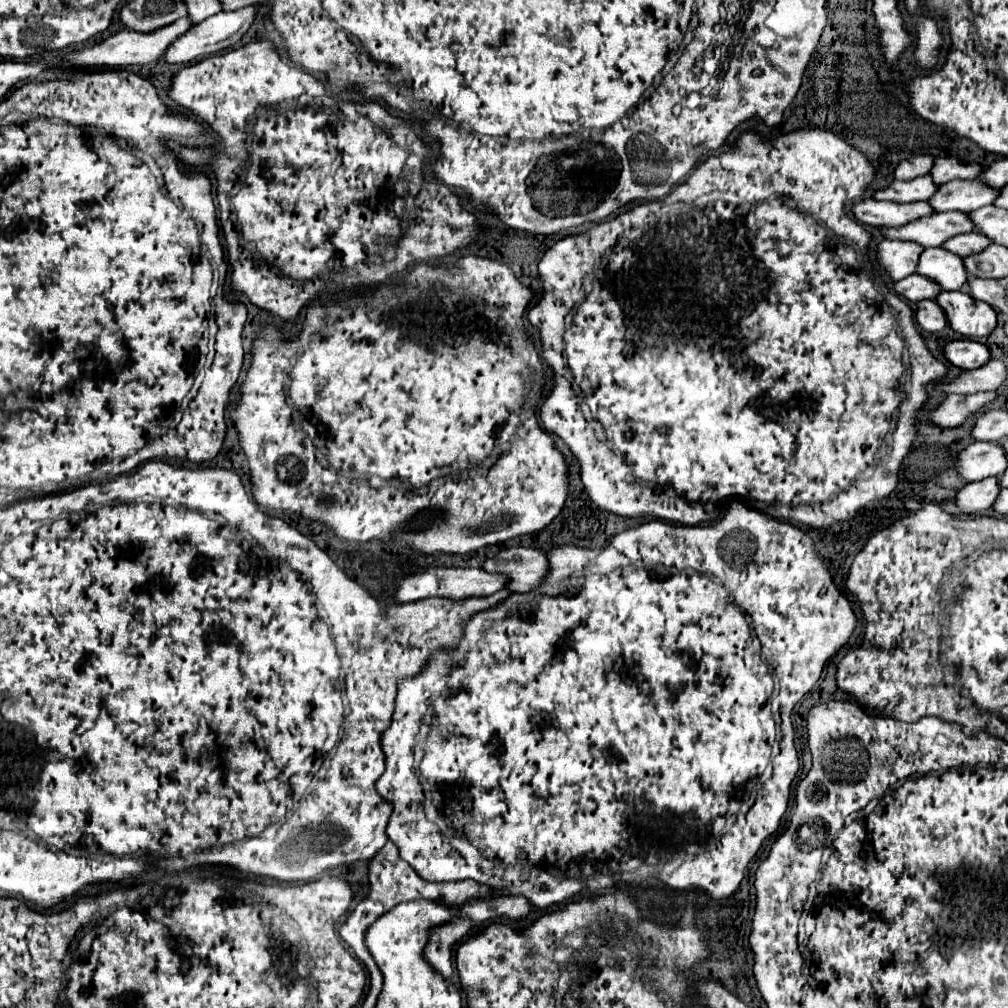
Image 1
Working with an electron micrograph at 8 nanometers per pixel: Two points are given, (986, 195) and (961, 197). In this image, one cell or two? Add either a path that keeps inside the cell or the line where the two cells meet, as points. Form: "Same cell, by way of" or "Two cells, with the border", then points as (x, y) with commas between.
Same cell, by way of (964, 200)

